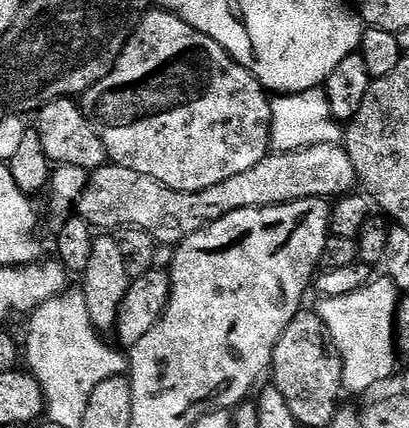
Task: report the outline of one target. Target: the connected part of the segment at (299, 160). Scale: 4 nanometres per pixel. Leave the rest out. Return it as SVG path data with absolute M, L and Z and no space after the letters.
M343 144L315 145L294 153L273 152L264 157L258 167L201 193L174 191L146 175L138 175L138 171L105 163L91 174L81 195L78 213L93 230L141 229L155 237L161 246L175 247L210 223L239 209L285 205L307 197L339 199L353 192L357 185L356 168Z

